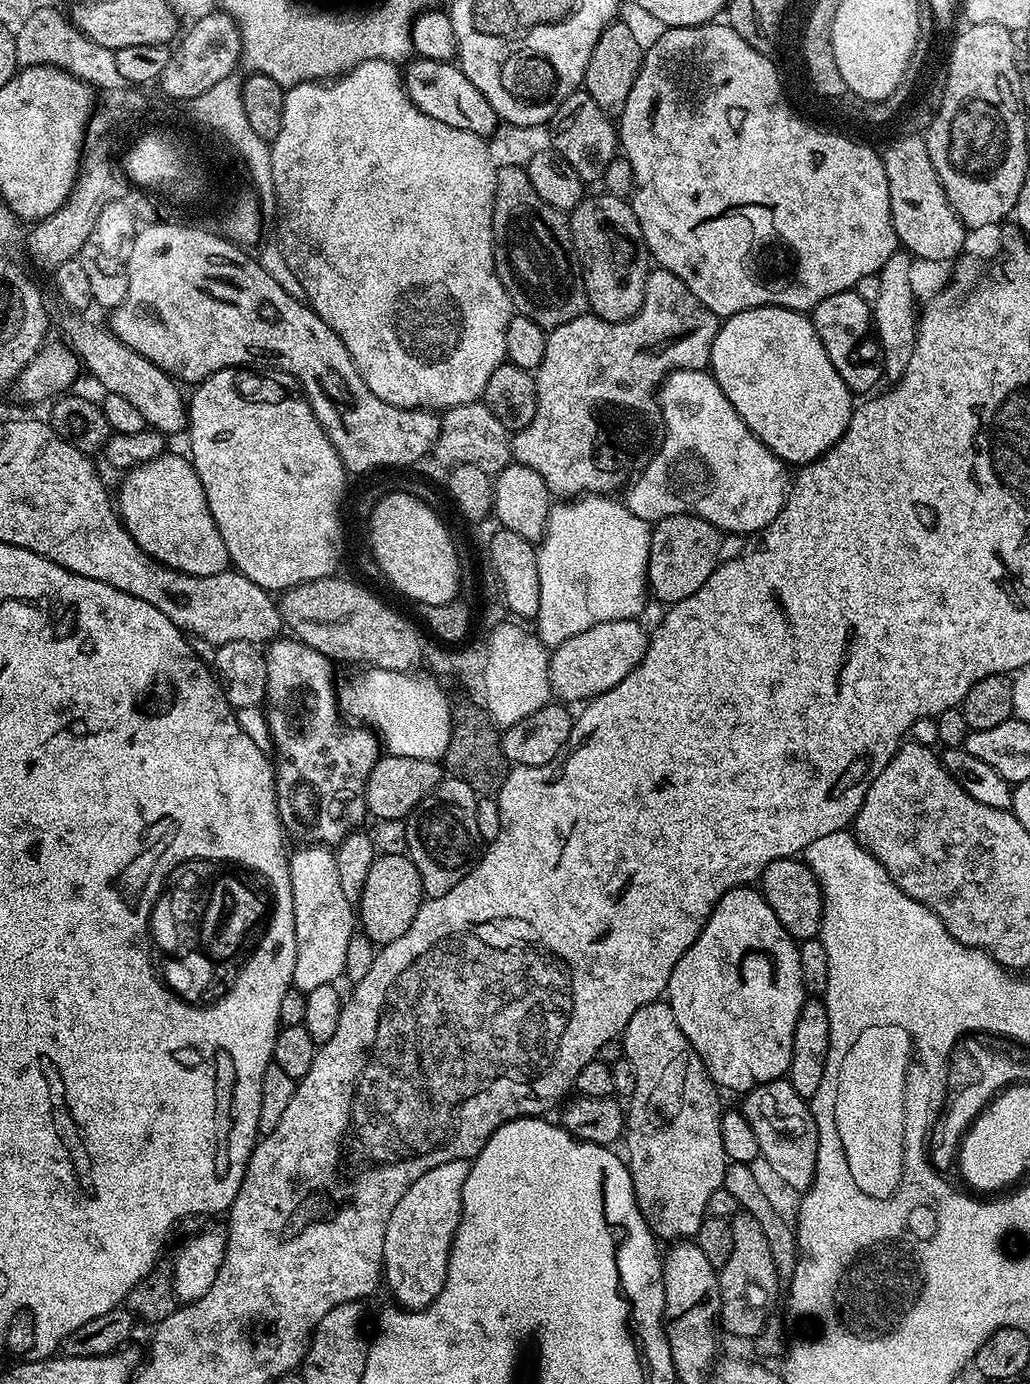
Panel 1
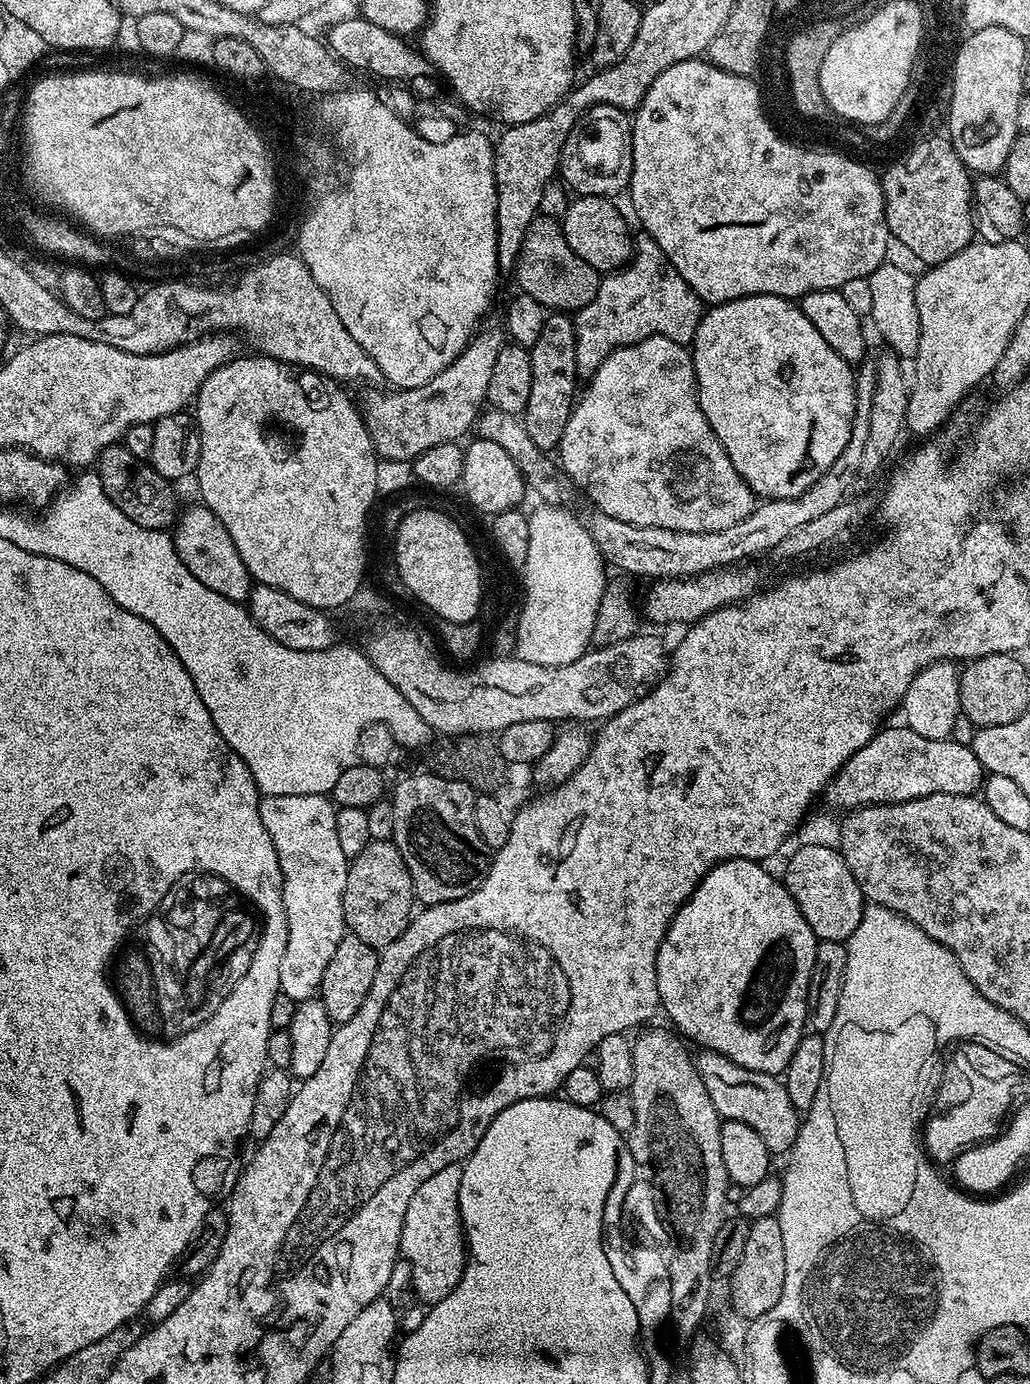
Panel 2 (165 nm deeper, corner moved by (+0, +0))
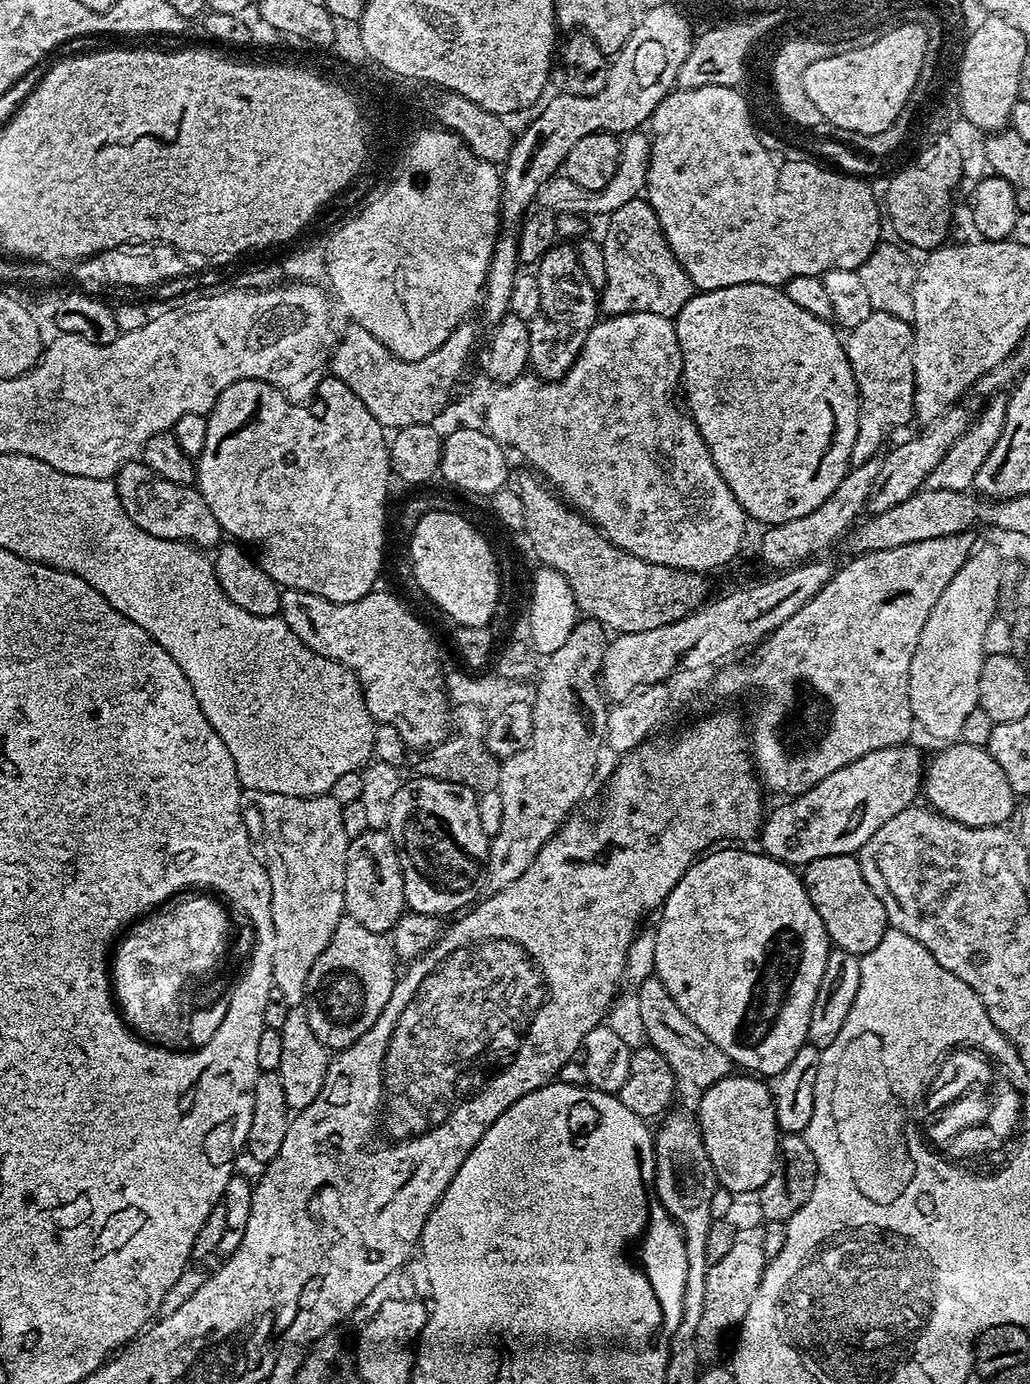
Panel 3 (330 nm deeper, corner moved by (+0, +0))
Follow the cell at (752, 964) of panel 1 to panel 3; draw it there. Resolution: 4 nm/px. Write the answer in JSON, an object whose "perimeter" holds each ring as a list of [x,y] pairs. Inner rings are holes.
{"perimeter":[[[724,846],[719,850],[709,851],[699,857],[682,874],[678,886],[670,890],[670,894],[664,900],[664,907],[659,909],[660,925],[654,928],[656,933],[656,945],[654,946],[654,962],[656,963],[655,979],[666,986],[670,998],[678,1002],[678,1010],[727,1054],[733,1065],[742,1067],[749,1073],[760,1078],[771,1078],[786,1070],[790,1066],[790,1058],[798,1054],[803,1044],[808,1043],[808,1031],[810,1030],[810,1010],[814,1010],[814,998],[818,998],[818,985],[822,982],[822,970],[826,970],[826,958],[830,951],[830,941],[826,934],[826,926],[822,926],[822,918],[818,918],[818,910],[814,910],[814,902],[804,889],[803,879],[798,875],[795,867],[783,864],[777,860],[771,860],[768,856],[756,852],[743,852],[740,846]]]}

